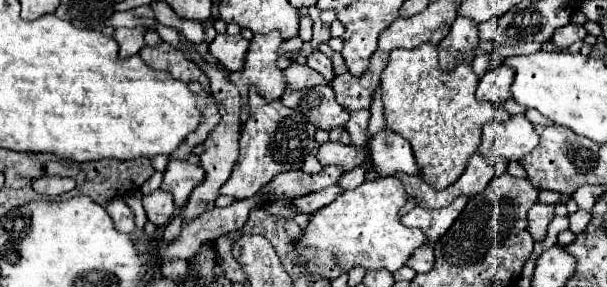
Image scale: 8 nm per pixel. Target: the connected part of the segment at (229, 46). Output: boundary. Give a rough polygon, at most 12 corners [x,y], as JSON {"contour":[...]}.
{"contour":[[217,35],[209,53],[229,71],[241,71],[249,41]]}

